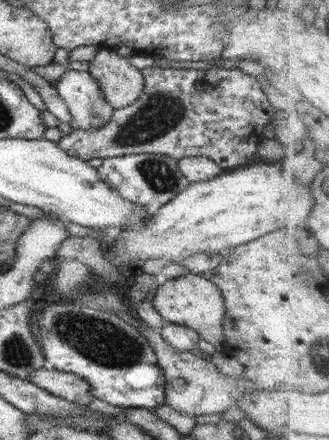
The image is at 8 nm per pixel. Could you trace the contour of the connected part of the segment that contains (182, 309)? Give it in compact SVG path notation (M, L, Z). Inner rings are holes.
M194 273L169 278L165 284L159 285L154 290L154 298L151 302L164 322L187 326L198 332L201 338L212 343L216 352L222 350L225 342L223 333L225 302L220 289L211 280Z

